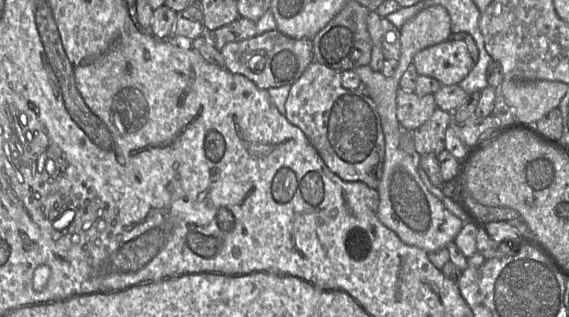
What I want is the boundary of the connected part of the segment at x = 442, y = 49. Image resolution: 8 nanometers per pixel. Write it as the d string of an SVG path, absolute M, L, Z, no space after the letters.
M450 39L419 51L412 63L419 75L432 77L443 86L459 84L475 64L467 46Z

